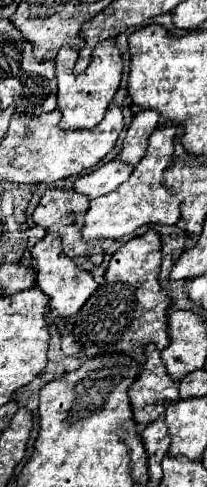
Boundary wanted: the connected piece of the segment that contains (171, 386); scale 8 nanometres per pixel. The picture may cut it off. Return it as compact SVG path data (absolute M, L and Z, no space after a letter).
M153 345L145 347L145 365L133 385L129 387L129 399L133 409L133 421L139 427L145 427L157 421L165 407L165 402L177 401L179 395L179 381L169 381L165 365L161 363L159 351Z

